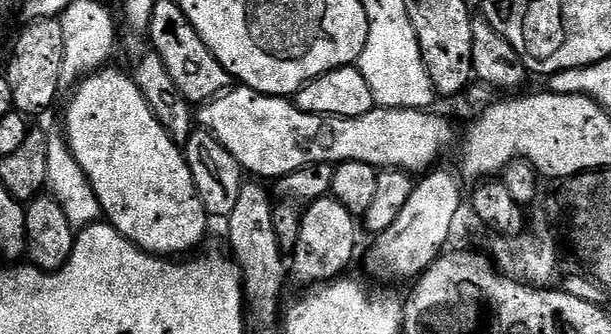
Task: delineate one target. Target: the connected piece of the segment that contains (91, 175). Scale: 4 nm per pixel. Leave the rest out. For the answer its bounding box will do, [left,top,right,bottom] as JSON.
[66,67,208,254]

